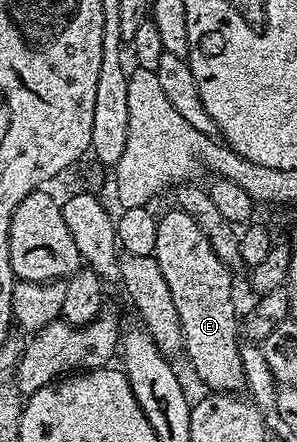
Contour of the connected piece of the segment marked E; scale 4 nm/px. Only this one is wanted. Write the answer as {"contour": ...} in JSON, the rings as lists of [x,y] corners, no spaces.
{"contour":[[[171,208],[158,218],[158,244],[155,258],[158,268],[162,268],[162,276],[166,276],[166,284],[170,288],[170,296],[174,299],[174,308],[178,308],[178,320],[184,337],[183,353],[188,354],[196,374],[208,385],[212,392],[240,392],[245,389],[244,373],[242,372],[241,339],[238,337],[238,322],[236,326],[236,302],[232,299],[233,271],[229,270],[214,252],[210,240],[204,235],[204,230],[186,211]]]}

